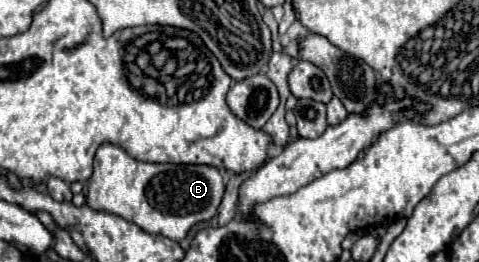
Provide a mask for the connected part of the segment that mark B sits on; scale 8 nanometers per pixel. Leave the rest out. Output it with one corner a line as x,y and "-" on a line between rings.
111,142
99,146
93,166
87,188
89,208
121,216
147,234
167,236
175,242
183,240
197,222
213,218
225,192
221,172
213,166
149,164
131,158
121,146

